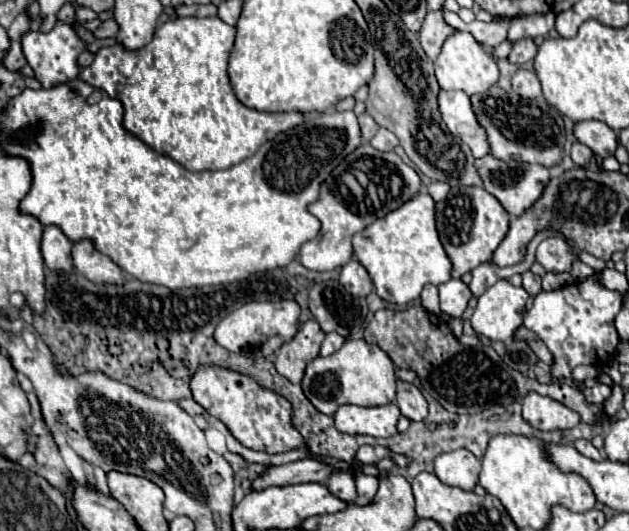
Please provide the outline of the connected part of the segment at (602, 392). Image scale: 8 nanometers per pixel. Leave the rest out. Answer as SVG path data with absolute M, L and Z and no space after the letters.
M599 383L599 385L593 385L593 387L583 389L583 395L585 395L585 399L587 399L589 403L597 403L597 405L599 405L599 403L603 403L603 401L611 395L611 387Z

